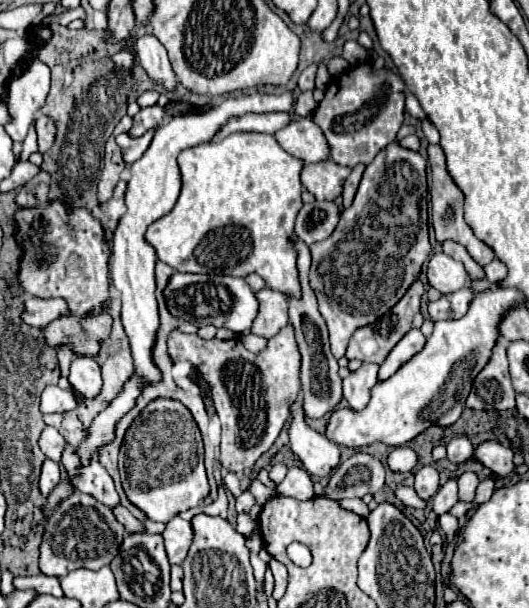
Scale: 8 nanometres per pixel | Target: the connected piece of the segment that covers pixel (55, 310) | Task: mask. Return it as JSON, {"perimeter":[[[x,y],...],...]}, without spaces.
{"perimeter":[[[27,297],[25,305],[21,309],[21,321],[25,325],[41,327],[57,319],[59,315],[67,313],[67,305],[63,299],[39,299],[39,297]]]}

